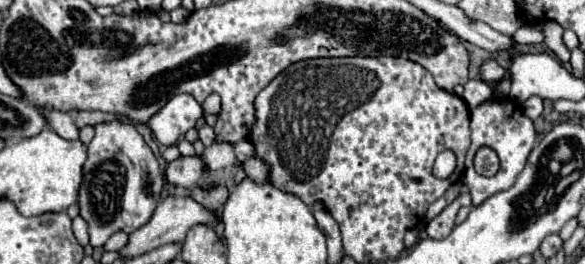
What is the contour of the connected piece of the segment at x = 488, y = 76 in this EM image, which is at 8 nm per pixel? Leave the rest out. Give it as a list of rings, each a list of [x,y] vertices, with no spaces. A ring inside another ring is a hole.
[[[494,59],[484,61],[480,67],[480,77],[484,81],[500,81],[504,77],[504,73],[506,73],[506,69],[502,65],[498,65]]]

